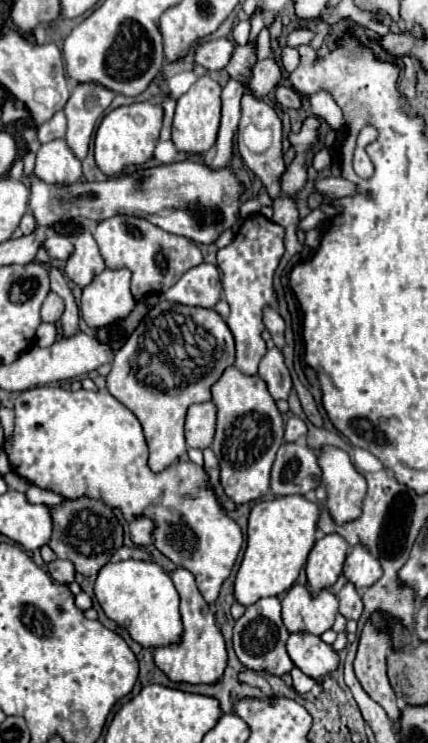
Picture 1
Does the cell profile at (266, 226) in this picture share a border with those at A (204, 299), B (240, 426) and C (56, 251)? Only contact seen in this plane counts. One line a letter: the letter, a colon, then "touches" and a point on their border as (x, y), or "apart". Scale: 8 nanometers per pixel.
A: touches (221, 279)
B: touches (244, 372)
C: apart

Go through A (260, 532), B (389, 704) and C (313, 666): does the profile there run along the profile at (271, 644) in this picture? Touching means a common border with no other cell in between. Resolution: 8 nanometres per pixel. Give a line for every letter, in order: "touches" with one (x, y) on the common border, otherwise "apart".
A: touches (262, 597)
B: apart
C: touches (287, 651)

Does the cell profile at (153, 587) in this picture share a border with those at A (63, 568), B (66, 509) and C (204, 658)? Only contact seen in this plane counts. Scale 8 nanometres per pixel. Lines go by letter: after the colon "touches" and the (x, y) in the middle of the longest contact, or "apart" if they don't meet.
A: apart
B: touches (122, 560)
C: touches (179, 613)

